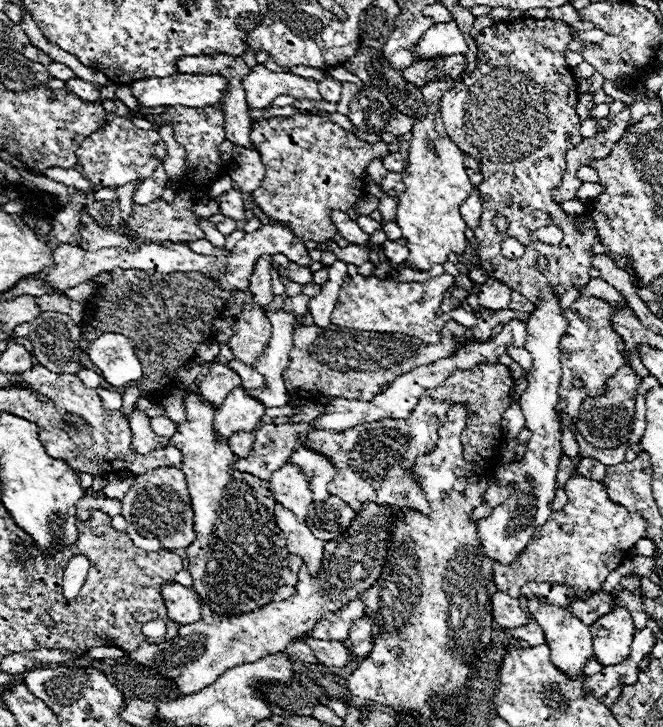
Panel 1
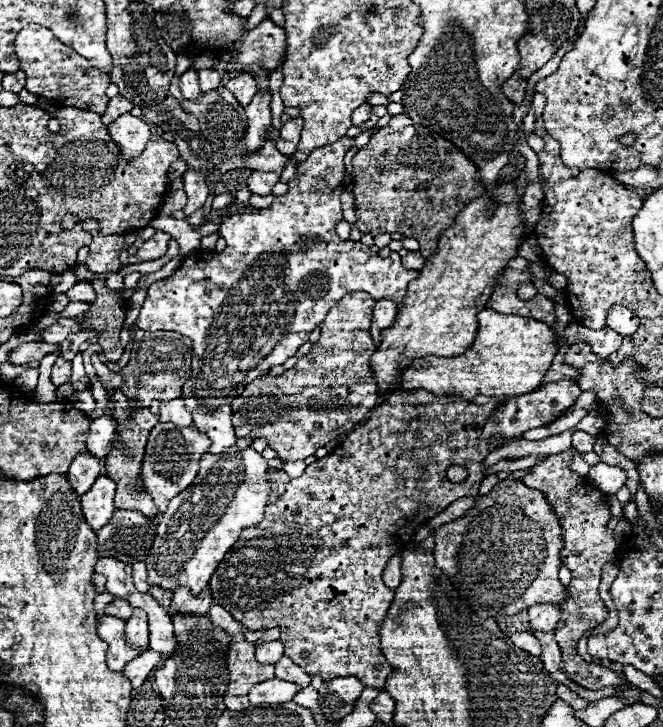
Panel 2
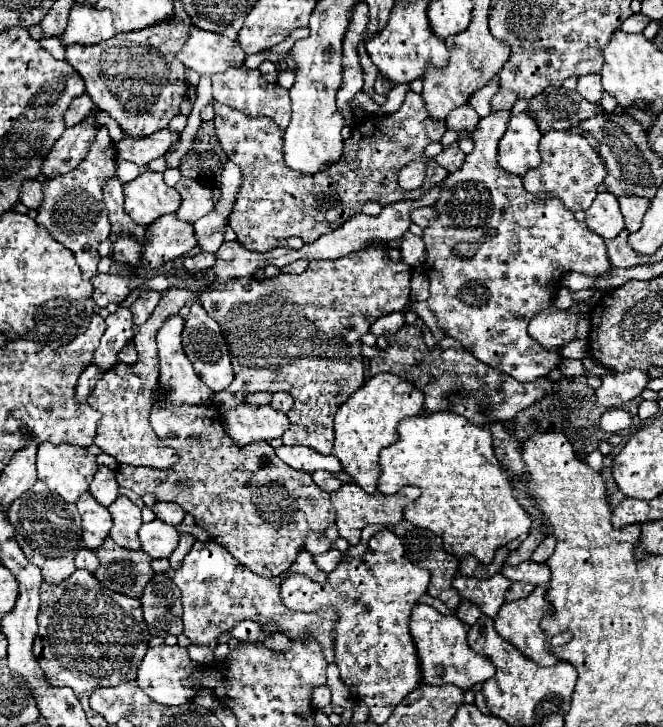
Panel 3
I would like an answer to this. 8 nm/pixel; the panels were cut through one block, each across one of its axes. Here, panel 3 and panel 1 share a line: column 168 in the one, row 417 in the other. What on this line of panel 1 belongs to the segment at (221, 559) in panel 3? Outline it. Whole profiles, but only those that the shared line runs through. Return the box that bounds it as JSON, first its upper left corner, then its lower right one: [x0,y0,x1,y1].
[556,296,628,422]

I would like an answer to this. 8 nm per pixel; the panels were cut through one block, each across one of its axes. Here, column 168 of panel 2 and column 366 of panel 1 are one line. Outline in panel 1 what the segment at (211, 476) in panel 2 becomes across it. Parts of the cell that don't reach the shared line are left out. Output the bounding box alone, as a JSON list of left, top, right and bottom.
[86,502,402,696]

